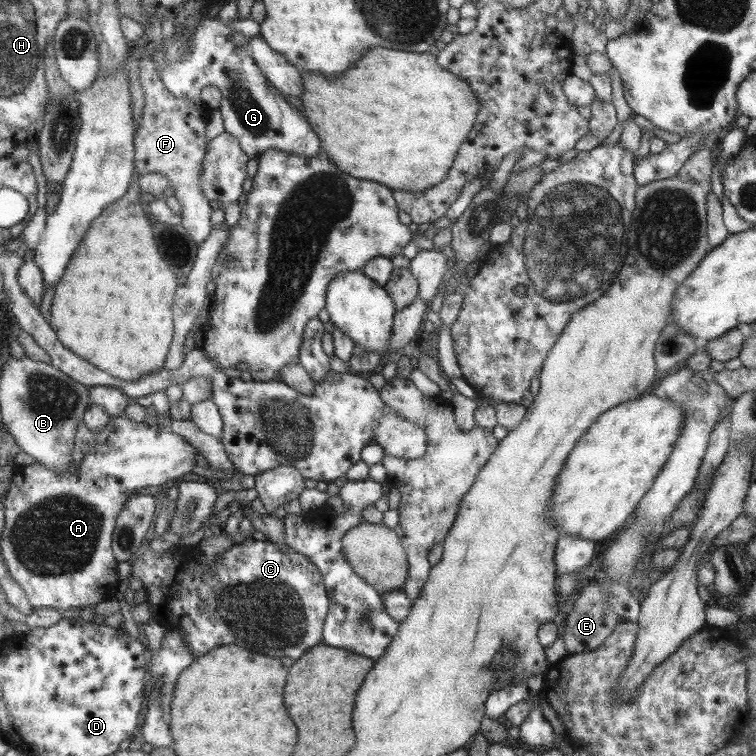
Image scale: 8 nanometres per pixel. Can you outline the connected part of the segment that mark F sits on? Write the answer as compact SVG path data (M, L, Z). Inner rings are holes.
M145 57L139 60L140 85L144 90L144 110L142 120L135 131L134 144L134 170L139 176L149 173L159 173L173 186L173 198L181 205L180 225L187 231L192 241L200 245L208 238L209 228L209 201L201 193L198 180L200 178L201 163L205 154L205 120L194 104L189 104L180 97L174 97L168 91L155 62Z

